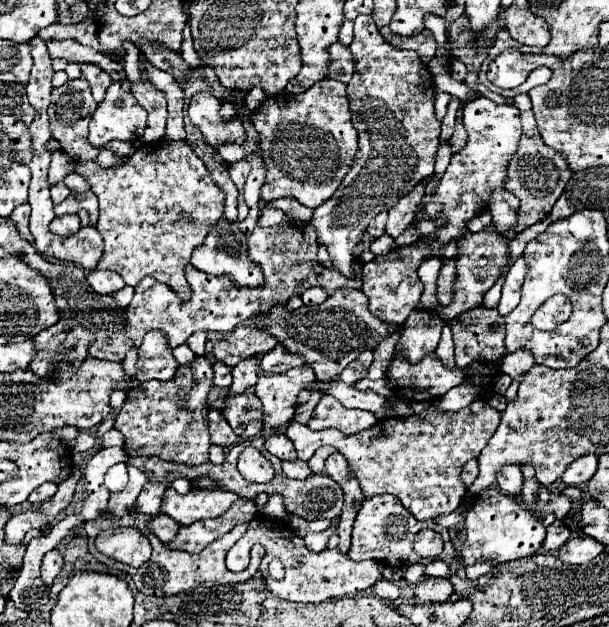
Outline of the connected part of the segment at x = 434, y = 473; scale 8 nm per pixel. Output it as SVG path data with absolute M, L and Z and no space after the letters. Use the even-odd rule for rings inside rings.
M475 400L457 412L427 410L419 418L387 418L353 436L345 436L333 428L313 432L309 426L291 422L287 426L287 436L295 444L301 460L309 460L319 446L335 446L347 458L367 498L375 494L393 494L403 508L423 522L459 508L461 498L467 492L461 482L461 468L469 460L479 458L487 440L495 434L499 420L501 414L495 408L485 400Z

